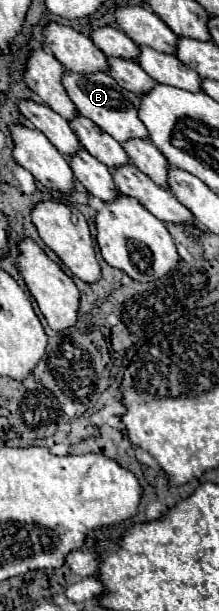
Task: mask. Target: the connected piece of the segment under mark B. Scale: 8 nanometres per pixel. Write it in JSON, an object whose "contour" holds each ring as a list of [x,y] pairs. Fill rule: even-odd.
{"contour":[[[66,72],[64,74],[64,88],[68,90],[70,100],[76,104],[78,112],[86,118],[90,118],[94,124],[98,124],[104,132],[108,132],[114,140],[120,144],[132,140],[132,138],[148,138],[148,130],[138,118],[138,108],[140,108],[140,96],[130,94],[128,90],[120,88],[118,82],[104,72],[96,74],[76,74],[76,72]],[[132,98],[132,100],[130,100]]]}

